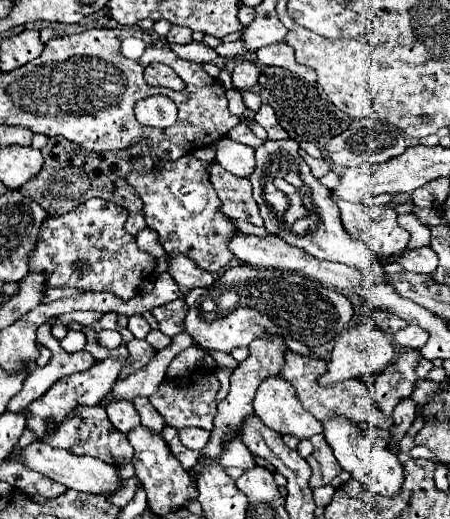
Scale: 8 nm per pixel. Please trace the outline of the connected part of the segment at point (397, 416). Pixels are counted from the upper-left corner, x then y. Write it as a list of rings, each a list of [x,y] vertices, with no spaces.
[[[407,397],[405,401],[397,403],[397,409],[393,409],[393,421],[395,421],[395,425],[389,431],[395,437],[395,441],[405,435],[405,431],[413,423],[413,419],[415,419],[415,403],[413,403],[413,399]]]

